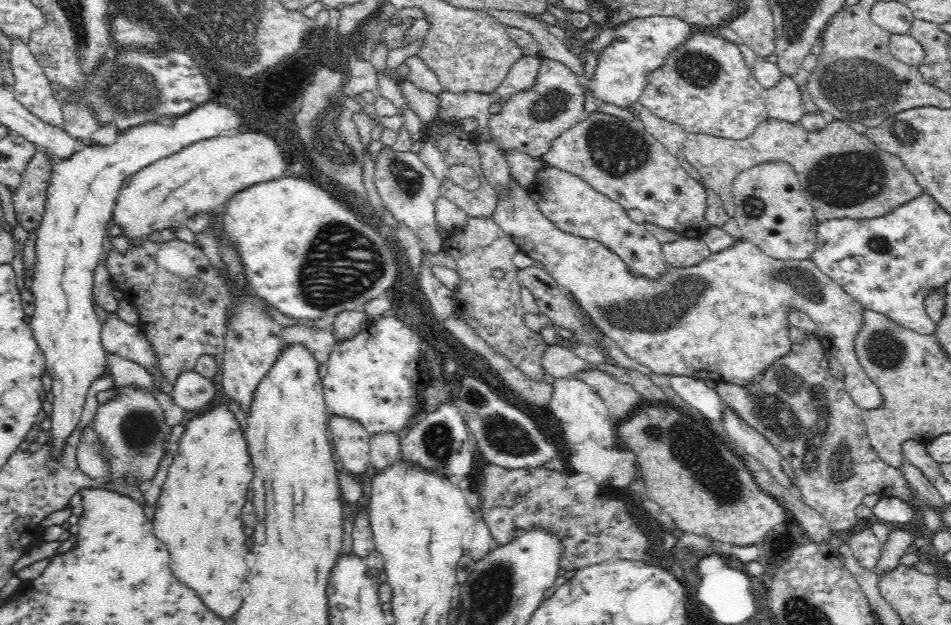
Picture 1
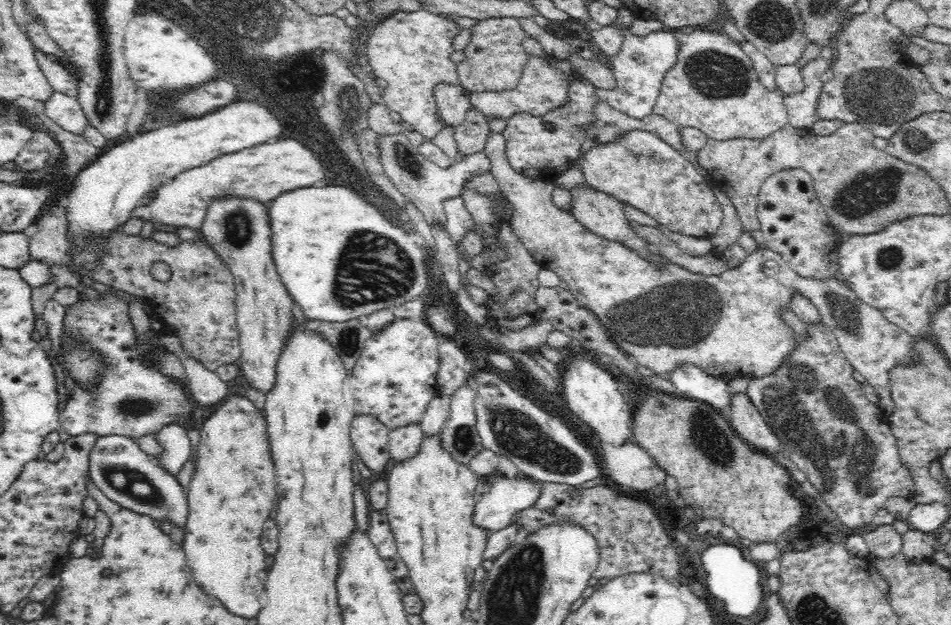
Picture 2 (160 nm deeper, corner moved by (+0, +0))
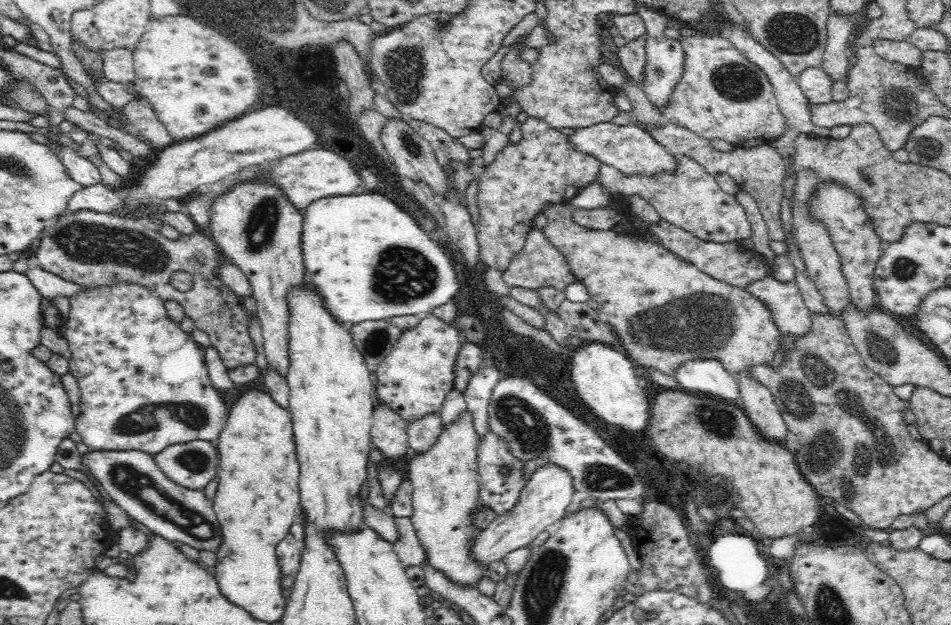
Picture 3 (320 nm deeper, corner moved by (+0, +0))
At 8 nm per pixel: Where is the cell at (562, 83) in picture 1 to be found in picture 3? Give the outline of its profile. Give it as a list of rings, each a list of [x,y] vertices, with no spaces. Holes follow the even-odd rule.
[[[534,117],[524,118],[520,140],[501,148],[500,154],[487,166],[478,174],[480,180],[476,180],[476,212],[480,214],[477,225],[479,257],[482,264],[502,273],[509,267],[514,255],[526,248],[528,236],[524,236],[524,230],[528,232],[532,228],[536,214],[546,212],[552,206],[564,206],[574,200],[582,188],[600,182],[601,163],[595,157],[576,151],[572,130],[552,128],[542,119]]]

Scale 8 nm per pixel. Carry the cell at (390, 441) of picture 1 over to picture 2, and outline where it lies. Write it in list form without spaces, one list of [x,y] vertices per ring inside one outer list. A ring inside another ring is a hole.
[[[420,422],[392,429],[389,434],[391,458],[402,461],[413,457],[425,438]]]

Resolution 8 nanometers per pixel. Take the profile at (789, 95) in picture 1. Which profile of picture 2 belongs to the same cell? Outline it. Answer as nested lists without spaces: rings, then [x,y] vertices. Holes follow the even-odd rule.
[[[822,57],[801,66],[805,89],[801,93],[784,95],[789,124],[799,129],[810,129],[817,121],[817,106],[823,89],[821,76],[831,68],[832,61]]]

